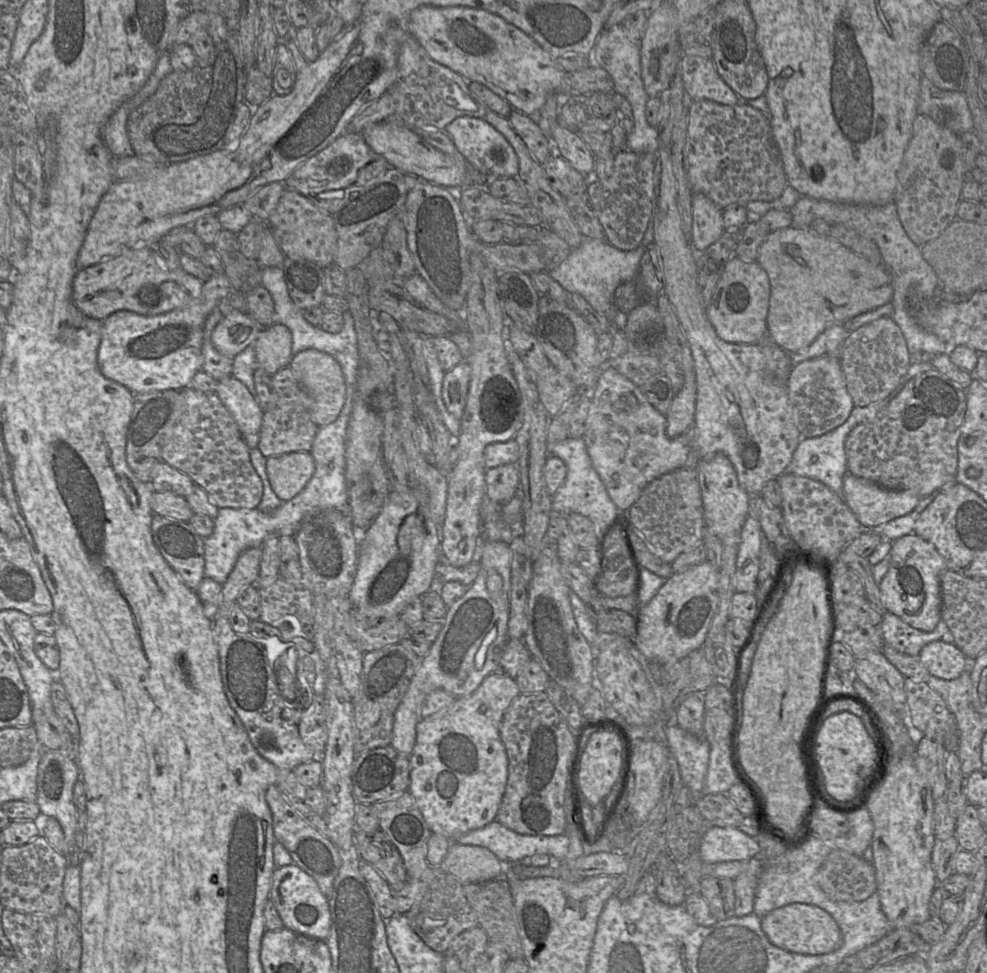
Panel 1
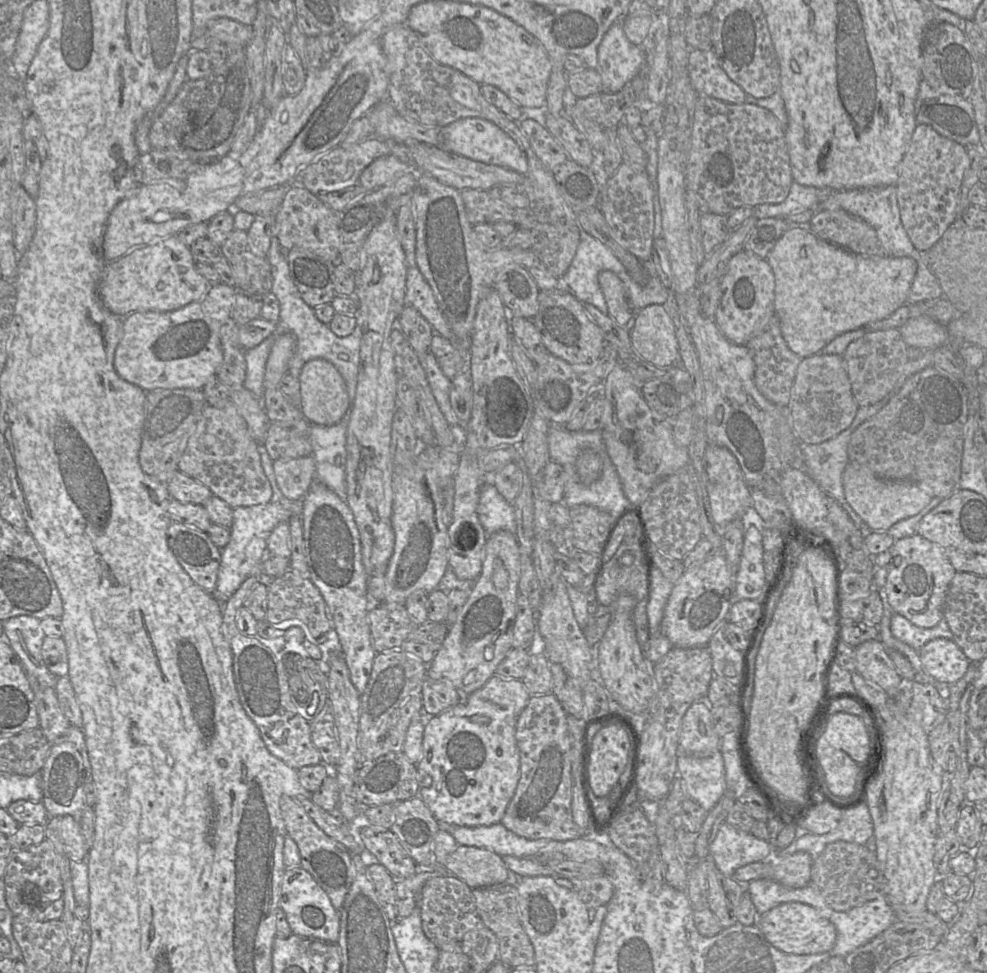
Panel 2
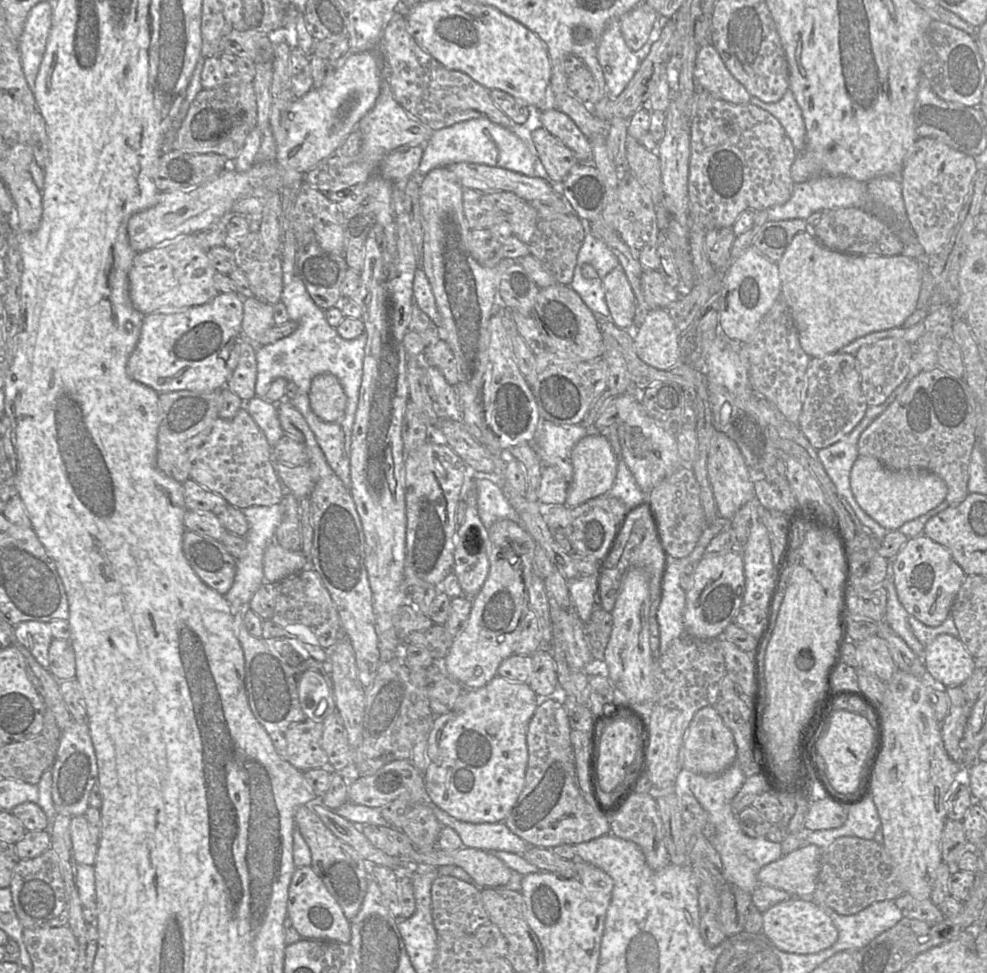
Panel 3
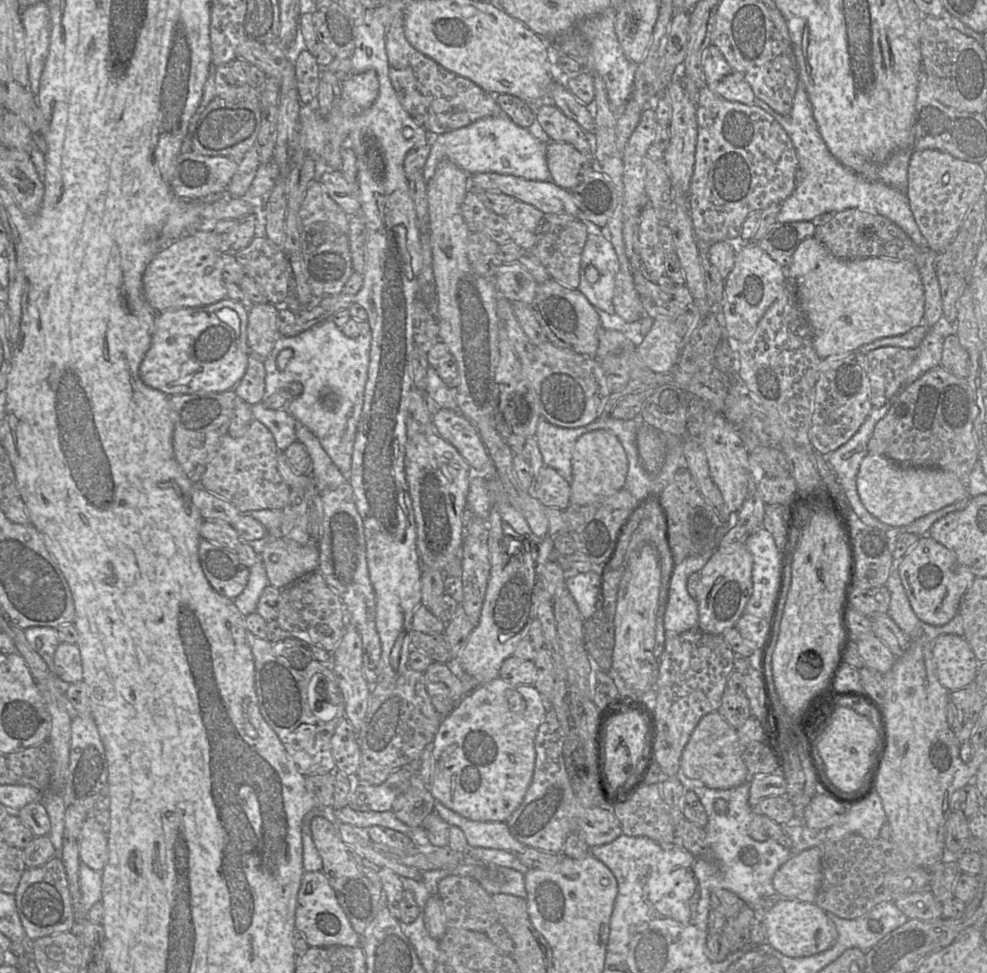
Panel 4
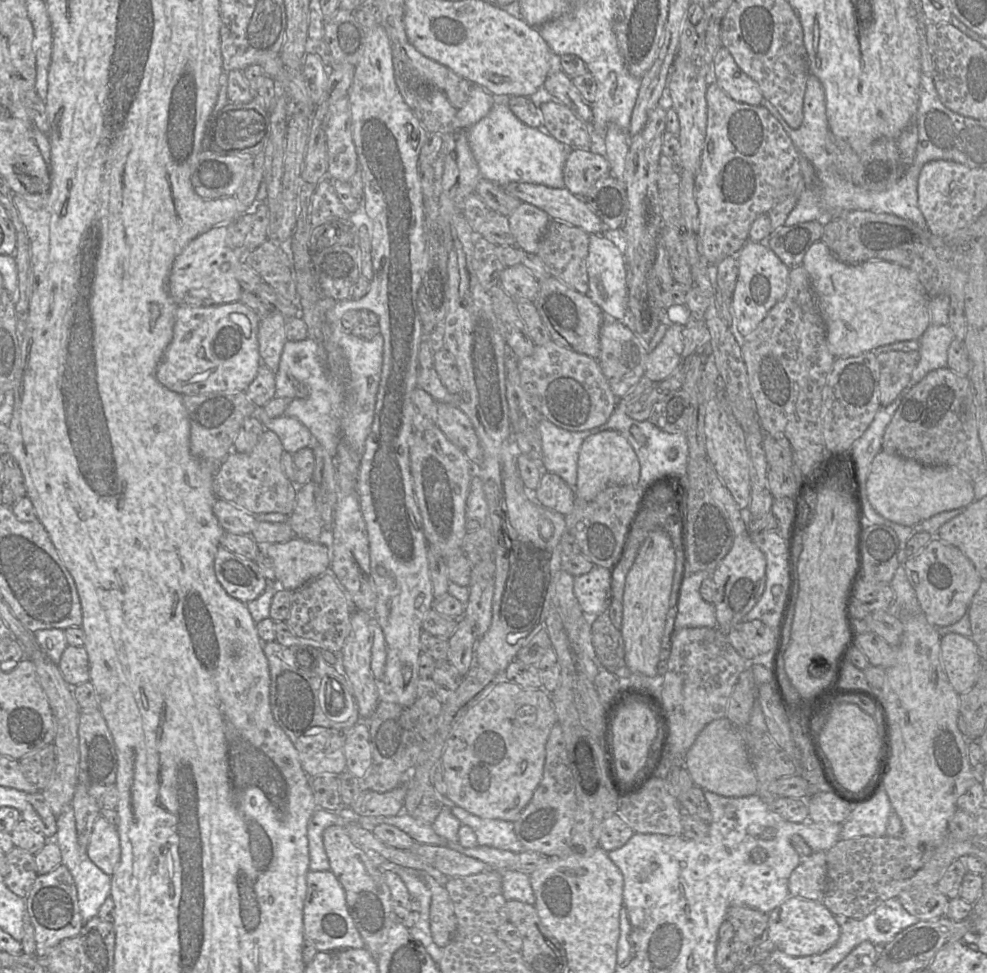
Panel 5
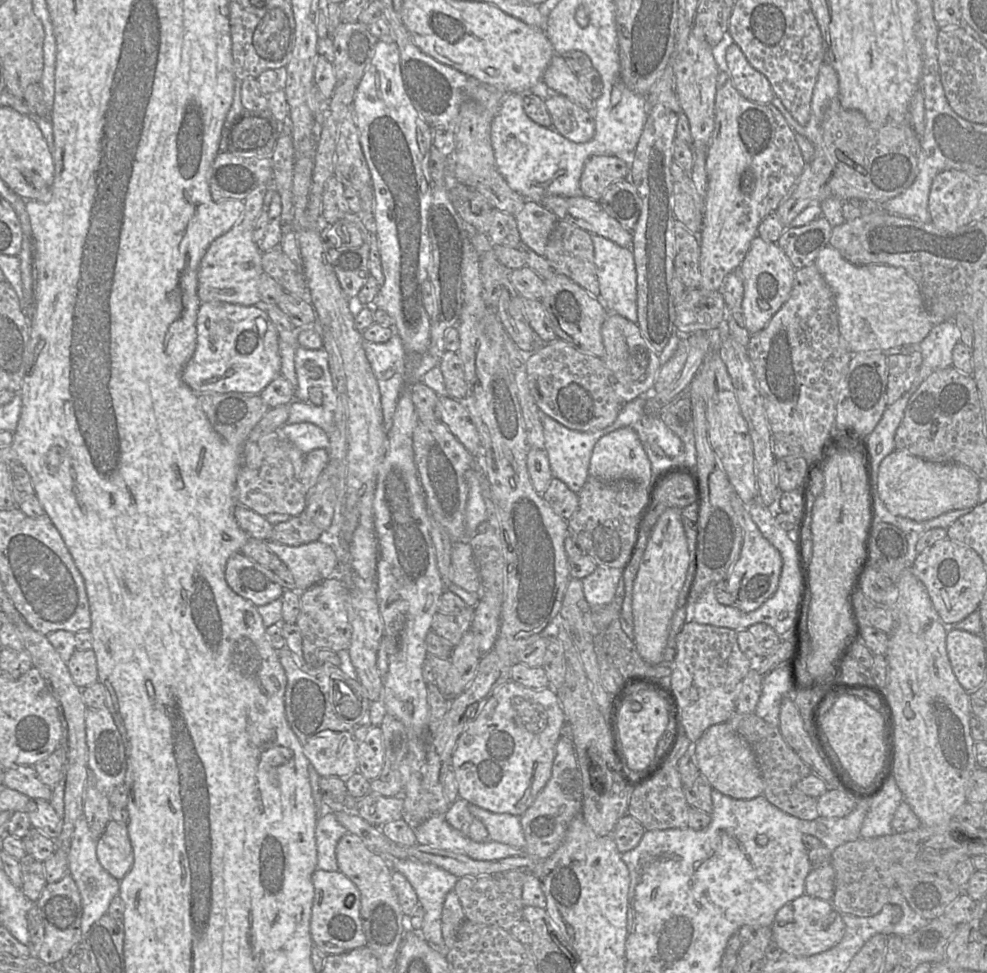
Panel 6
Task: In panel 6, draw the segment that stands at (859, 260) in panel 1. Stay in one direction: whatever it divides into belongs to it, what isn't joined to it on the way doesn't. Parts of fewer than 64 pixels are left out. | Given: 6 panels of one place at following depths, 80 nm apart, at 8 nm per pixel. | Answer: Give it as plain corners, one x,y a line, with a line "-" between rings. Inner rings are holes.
827,246
817,256
817,267
833,292
840,336
852,354
920,344
933,324
918,285
904,268
883,264
853,264

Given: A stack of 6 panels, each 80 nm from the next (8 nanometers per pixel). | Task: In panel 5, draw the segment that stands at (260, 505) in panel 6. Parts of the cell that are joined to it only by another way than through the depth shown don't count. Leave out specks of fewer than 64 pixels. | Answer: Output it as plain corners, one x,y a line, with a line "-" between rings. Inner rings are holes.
266,429
250,452
233,451
219,463
213,480
215,495
251,514
271,512
291,514
296,505
298,486
289,480
283,471
281,465
283,453
279,436

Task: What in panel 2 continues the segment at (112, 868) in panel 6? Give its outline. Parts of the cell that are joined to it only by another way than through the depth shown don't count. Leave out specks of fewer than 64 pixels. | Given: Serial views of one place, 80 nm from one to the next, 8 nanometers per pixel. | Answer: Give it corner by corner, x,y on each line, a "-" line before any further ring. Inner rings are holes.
72,816
58,817
58,833
64,844
64,854
72,862
86,862
89,848
78,821

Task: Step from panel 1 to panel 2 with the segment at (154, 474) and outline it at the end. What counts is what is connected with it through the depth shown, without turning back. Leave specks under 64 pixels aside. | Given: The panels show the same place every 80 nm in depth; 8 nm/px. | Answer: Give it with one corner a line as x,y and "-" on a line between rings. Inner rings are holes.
177,471
166,484
171,499
182,503
203,505
212,492
190,476

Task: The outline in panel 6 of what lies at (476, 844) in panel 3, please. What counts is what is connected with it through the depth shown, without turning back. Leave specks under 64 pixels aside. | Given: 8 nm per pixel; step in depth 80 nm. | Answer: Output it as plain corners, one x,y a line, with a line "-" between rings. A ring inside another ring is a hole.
470,804
468,810
486,827
489,840
525,849
526,840
520,823
520,817
508,813
493,813

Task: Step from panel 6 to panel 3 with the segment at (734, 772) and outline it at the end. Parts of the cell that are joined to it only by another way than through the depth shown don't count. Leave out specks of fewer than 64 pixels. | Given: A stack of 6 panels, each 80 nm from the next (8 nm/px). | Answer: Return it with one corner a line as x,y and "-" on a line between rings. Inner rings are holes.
713,705
698,710
691,720
682,744
682,768
693,774
718,774
736,760
737,749
732,731
724,724

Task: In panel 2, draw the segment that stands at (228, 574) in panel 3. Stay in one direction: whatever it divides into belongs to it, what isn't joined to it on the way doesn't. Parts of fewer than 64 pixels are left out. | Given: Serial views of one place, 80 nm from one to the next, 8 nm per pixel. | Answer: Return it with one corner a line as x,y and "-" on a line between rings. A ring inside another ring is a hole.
172,522
167,529
167,543
177,562
191,580
206,592
216,589
221,563
221,549
216,546
209,535
195,527

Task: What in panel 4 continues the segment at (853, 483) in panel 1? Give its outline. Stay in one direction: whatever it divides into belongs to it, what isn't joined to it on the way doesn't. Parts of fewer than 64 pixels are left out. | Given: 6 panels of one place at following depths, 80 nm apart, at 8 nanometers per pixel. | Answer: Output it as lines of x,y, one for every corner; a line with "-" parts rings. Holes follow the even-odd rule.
869,454
859,466
856,489
868,513
893,527
905,527
931,512
971,498
968,486
963,485
953,472
940,468
901,466
886,457

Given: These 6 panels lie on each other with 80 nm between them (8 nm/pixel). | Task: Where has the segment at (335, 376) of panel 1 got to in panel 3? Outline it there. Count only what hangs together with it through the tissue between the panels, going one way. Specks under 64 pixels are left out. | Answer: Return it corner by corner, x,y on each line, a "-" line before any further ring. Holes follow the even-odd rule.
330,373
319,374
313,378
309,400
313,412
325,422
339,420
347,404
342,385

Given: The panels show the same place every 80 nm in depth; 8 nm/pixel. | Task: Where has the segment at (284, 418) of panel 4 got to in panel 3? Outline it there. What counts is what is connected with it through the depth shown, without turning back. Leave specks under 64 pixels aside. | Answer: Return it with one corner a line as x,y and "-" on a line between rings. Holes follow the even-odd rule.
258,396
244,403
246,411
264,432
269,444
274,447
285,434
279,421
276,404

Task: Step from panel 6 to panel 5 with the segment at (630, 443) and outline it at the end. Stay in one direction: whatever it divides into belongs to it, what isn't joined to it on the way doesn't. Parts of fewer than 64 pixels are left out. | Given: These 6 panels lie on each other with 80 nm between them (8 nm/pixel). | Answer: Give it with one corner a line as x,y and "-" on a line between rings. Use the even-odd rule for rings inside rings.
615,430
601,431
586,438
581,446
574,488
578,502
588,502
608,487
637,485
640,478
638,457
627,439

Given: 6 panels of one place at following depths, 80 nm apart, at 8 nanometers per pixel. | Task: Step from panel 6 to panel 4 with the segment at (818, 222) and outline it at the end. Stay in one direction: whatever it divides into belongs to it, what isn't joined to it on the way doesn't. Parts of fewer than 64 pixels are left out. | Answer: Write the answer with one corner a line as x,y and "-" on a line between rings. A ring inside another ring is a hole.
811,221
776,222
758,245
785,269
793,260
793,255
802,241
815,237
816,226

